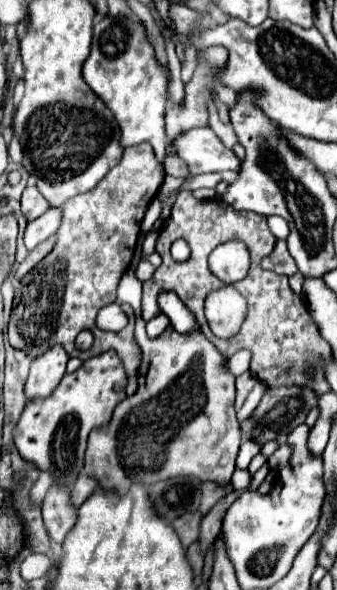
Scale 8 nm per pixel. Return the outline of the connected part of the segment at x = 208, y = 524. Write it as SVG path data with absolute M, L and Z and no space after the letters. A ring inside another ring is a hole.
M246 490L234 491L229 493L229 495L225 495L225 497L219 499L219 501L213 505L213 509L205 515L205 519L203 519L203 523L201 523L201 537L199 537L199 541L201 541L201 553L205 553L207 545L213 543L215 537L219 535L219 531L221 531L221 521L223 521L223 517L225 517L225 511L229 509L229 505L245 491Z

